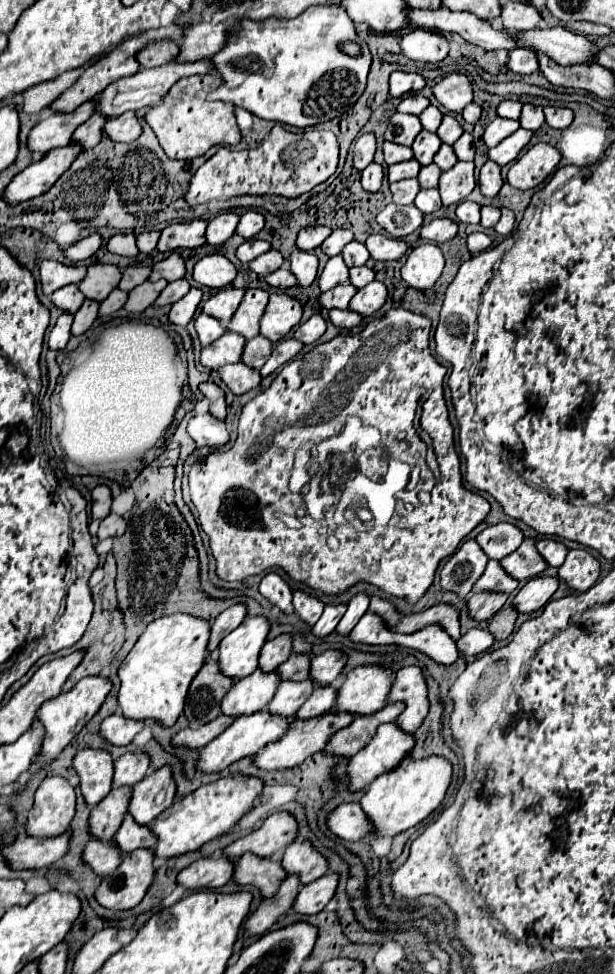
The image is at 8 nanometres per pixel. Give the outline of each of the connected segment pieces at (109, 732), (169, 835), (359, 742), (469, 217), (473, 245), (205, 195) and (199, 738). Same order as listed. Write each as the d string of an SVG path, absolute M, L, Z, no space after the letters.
M112 714L108 716L102 724L100 724L100 736L114 744L114 746L126 746L130 744L130 740L144 728L142 722L136 720L128 720L120 714Z
M220 778L214 784L206 784L196 792L178 798L166 812L162 812L152 824L150 830L156 836L154 856L156 858L174 858L198 850L202 844L214 840L216 836L230 832L232 826L252 810L254 802L260 800L264 784L258 778Z
M394 702L394 704L388 704L386 708L370 714L370 716L356 716L352 720L352 724L338 730L330 738L330 742L326 744L326 748L322 752L326 756L344 756L344 758L354 756L358 750L364 748L364 744L370 742L370 738L374 736L376 728L380 724L394 722L398 718L398 714L404 710L402 706L404 706L402 702Z
M460 202L456 208L456 218L464 224L478 224L480 222L480 206L474 202Z
M472 232L472 234L468 236L468 250L470 250L472 254L480 254L480 252L488 250L490 244L492 244L492 238L486 236L484 232Z
M280 124L272 128L264 144L252 150L228 150L220 148L210 160L206 160L184 194L190 206L198 206L210 200L230 200L234 196L266 196L276 194L284 198L298 198L310 192L314 186L326 182L338 164L338 142L330 130L306 130L302 134L286 132Z
M218 716L216 720L196 728L196 730L194 728L184 728L178 734L174 734L172 746L176 746L176 748L190 748L190 750L202 748L208 742L212 742L218 734L222 734L232 722L234 722L234 718L230 718L230 716Z

